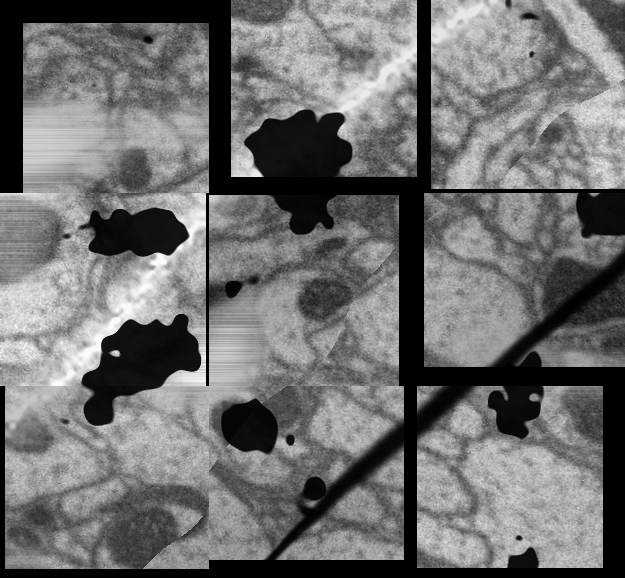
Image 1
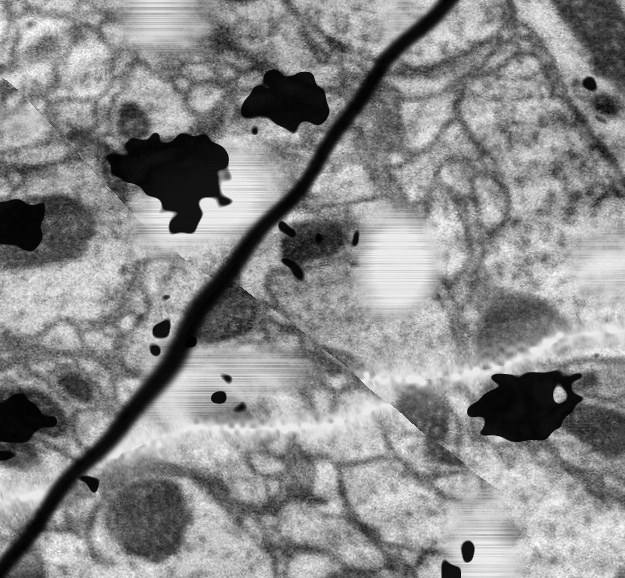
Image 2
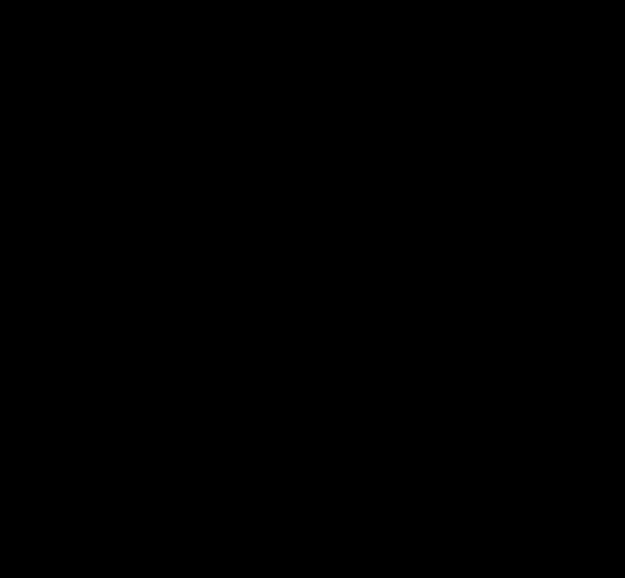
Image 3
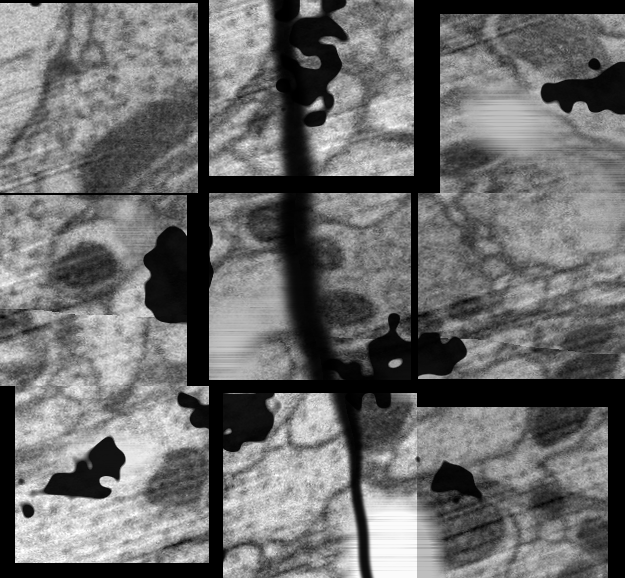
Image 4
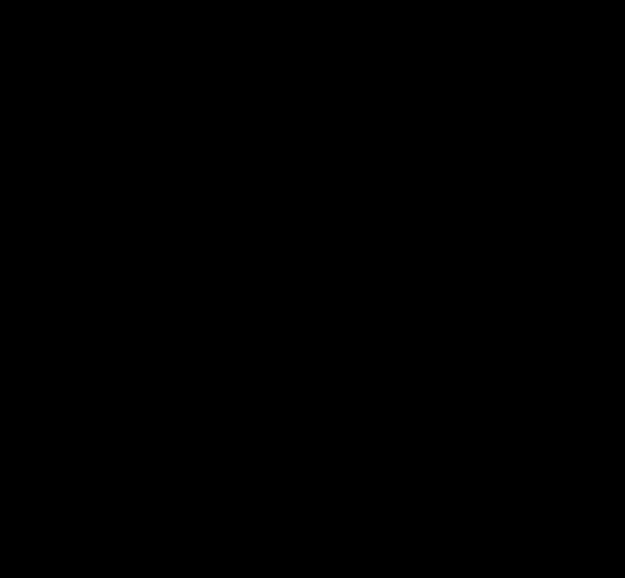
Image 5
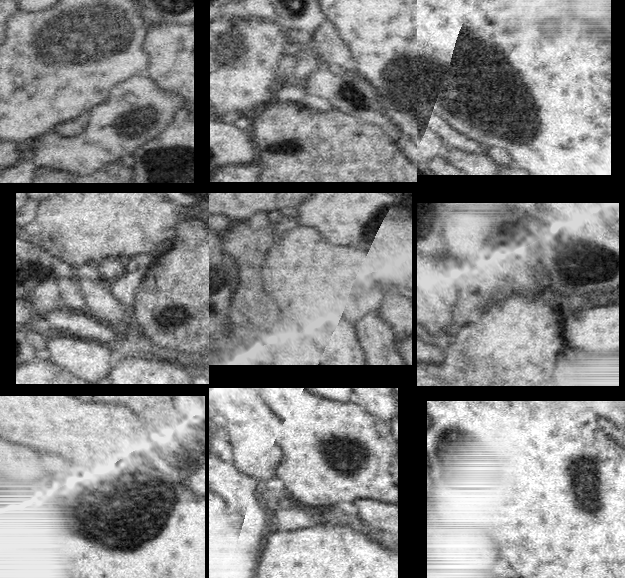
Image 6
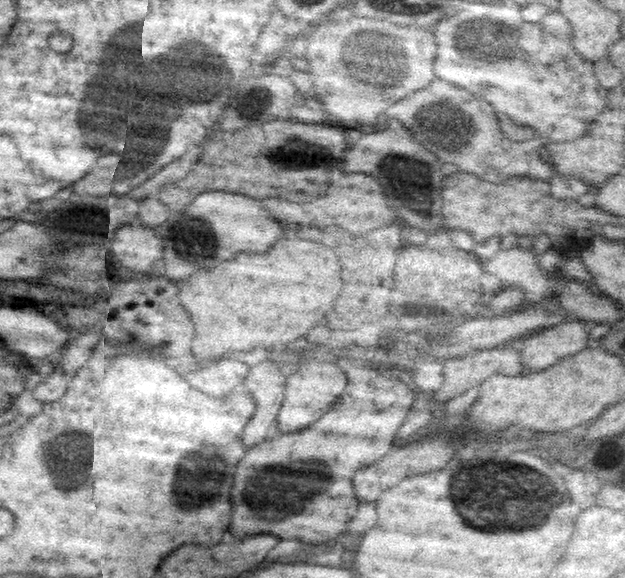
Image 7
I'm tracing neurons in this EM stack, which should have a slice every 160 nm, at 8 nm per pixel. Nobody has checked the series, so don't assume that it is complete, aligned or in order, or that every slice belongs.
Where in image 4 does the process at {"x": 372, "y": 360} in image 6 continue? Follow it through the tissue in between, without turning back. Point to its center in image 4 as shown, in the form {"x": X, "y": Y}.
{"x": 231, "y": 461}

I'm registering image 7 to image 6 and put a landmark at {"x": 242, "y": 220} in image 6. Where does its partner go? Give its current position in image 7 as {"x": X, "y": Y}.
{"x": 359, "y": 238}

